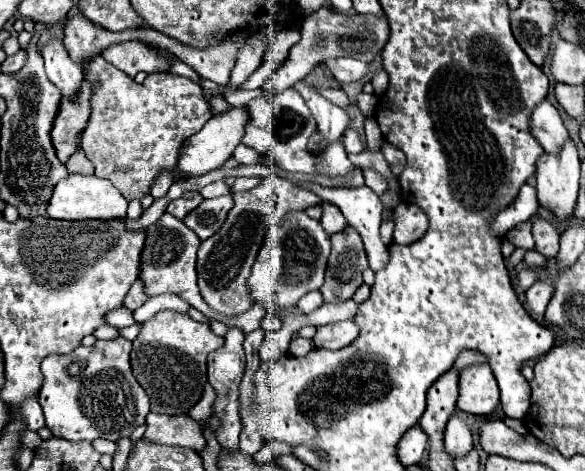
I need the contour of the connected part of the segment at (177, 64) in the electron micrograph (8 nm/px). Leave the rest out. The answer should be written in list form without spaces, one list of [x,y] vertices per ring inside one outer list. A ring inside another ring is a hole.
[[[173,56],[171,58],[173,60],[173,66],[171,66],[171,74],[177,74],[177,76],[187,76],[187,78],[191,78],[193,82],[199,82],[199,78],[197,78],[197,72],[191,68],[191,66],[187,66],[187,64],[183,64],[177,56]]]

